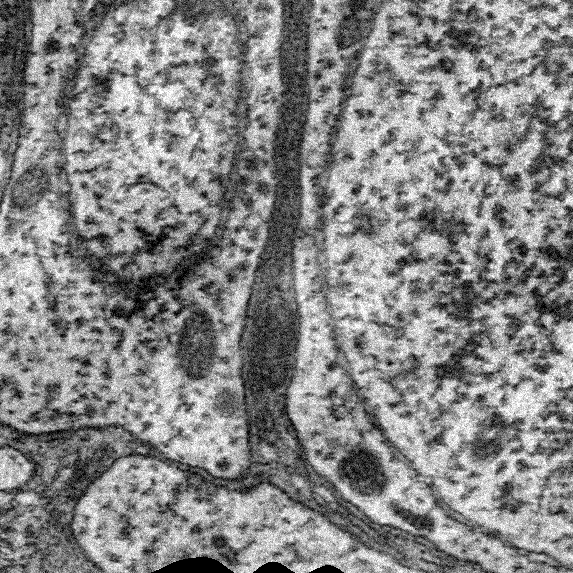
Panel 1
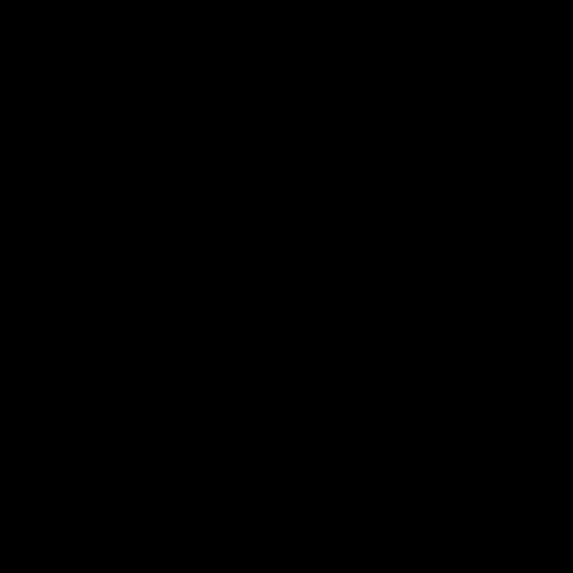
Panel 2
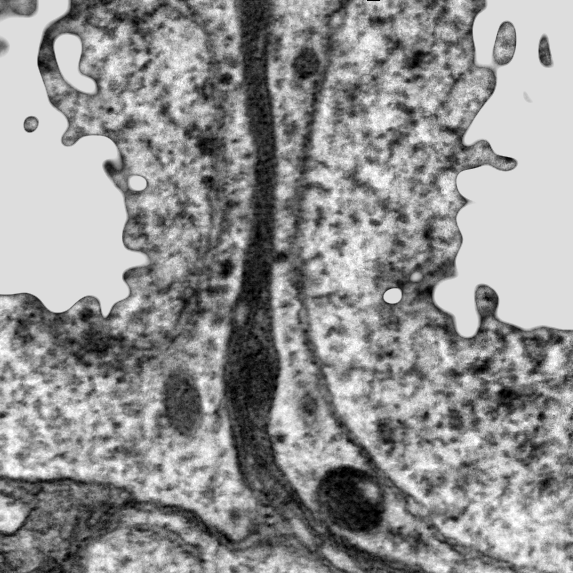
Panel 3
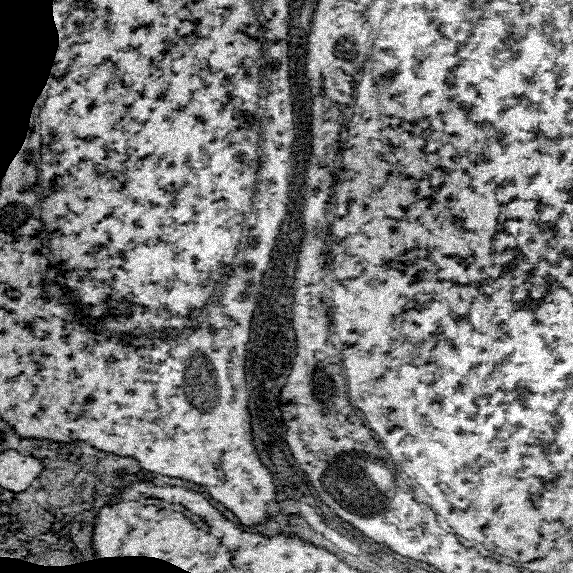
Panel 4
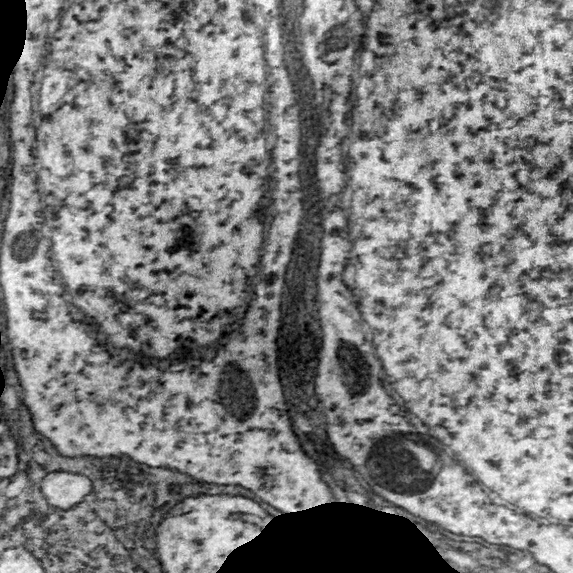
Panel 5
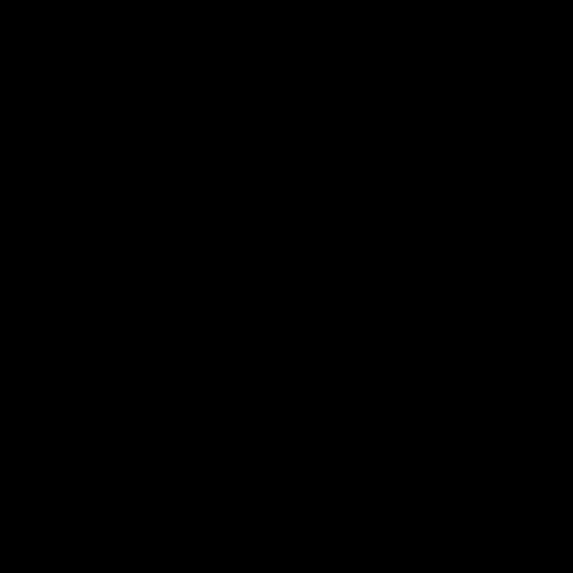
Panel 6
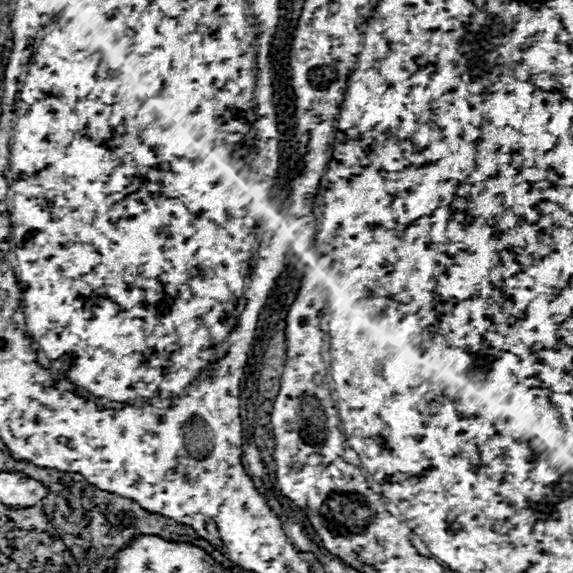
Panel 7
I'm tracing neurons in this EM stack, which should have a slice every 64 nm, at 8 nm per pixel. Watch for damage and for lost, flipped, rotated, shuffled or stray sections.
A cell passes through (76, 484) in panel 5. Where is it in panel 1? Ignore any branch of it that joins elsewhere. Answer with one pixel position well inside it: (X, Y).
(7, 470)

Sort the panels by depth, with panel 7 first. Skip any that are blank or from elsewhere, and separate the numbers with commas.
7, 5, 4, 3, 1

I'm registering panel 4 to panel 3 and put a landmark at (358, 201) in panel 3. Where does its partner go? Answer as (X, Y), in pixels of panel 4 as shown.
(389, 186)

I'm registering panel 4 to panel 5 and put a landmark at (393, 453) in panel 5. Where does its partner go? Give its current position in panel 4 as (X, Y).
(349, 472)

